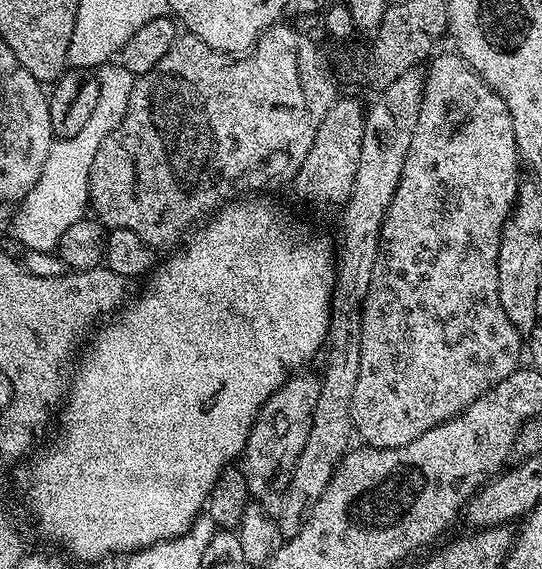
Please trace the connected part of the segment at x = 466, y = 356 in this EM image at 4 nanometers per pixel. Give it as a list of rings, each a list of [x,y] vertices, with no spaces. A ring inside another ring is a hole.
[[[455,53],[439,55],[426,67],[424,96],[418,109],[418,121],[414,125],[414,137],[410,137],[410,149],[406,153],[398,189],[390,201],[388,212],[384,214],[384,223],[380,226],[380,252],[374,261],[370,289],[366,289],[366,297],[360,304],[362,365],[358,365],[358,385],[354,385],[352,394],[352,426],[355,434],[359,438],[361,435],[364,438],[361,440],[370,447],[401,447],[422,437],[422,433],[462,414],[470,404],[478,401],[478,397],[494,389],[498,381],[506,381],[506,377],[510,377],[510,373],[514,373],[522,363],[521,333],[514,329],[514,325],[510,325],[510,317],[506,317],[502,301],[498,301],[500,234],[504,231],[504,223],[512,215],[522,186],[522,160],[514,137],[514,121],[510,121],[510,109],[506,109],[506,101],[502,101],[502,97],[498,97],[498,93],[494,93],[494,89],[490,89],[490,85],[486,85],[478,73],[474,73],[474,69],[463,57]]]

